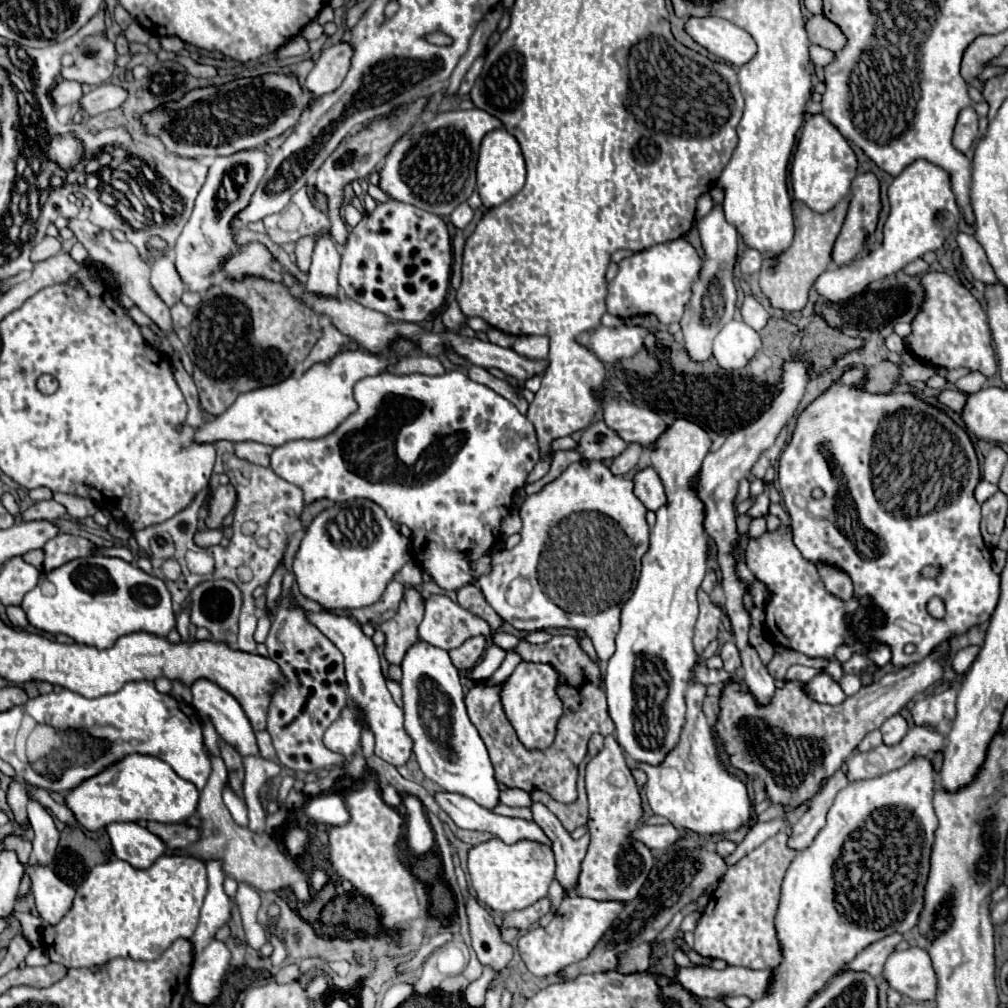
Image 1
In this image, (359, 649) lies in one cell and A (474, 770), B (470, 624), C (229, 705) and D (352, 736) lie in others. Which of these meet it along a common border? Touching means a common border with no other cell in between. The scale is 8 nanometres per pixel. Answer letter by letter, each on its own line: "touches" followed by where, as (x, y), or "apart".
A: touches (406, 731)
B: apart
C: apart
D: touches (362, 713)

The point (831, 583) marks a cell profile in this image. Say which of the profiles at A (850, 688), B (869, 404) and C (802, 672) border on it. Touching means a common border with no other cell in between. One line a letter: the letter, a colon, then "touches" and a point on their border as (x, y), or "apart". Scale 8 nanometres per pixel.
A: apart
B: touches (840, 571)
C: apart

